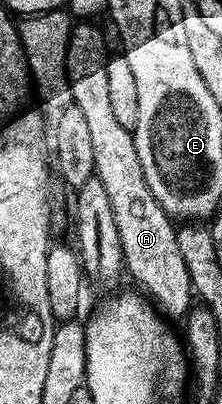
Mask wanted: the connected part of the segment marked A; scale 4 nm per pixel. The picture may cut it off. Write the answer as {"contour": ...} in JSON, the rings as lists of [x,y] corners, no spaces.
{"contour":[[[76,22],[71,25],[66,46],[66,74],[72,95],[72,103],[82,110],[84,119],[88,124],[88,133],[91,135],[94,150],[94,170],[96,177],[102,182],[106,195],[110,197],[110,206],[114,209],[114,226],[118,226],[118,238],[122,242],[124,267],[127,275],[132,275],[132,280],[137,289],[147,296],[165,317],[187,317],[194,304],[194,293],[190,274],[186,274],[186,261],[178,251],[178,238],[176,237],[177,225],[172,217],[158,206],[158,198],[150,194],[150,186],[146,186],[146,178],[142,174],[142,164],[138,162],[138,150],[134,150],[134,138],[131,128],[118,123],[110,103],[109,84],[107,82],[106,66],[110,49],[104,41],[104,32],[96,22]]]}

